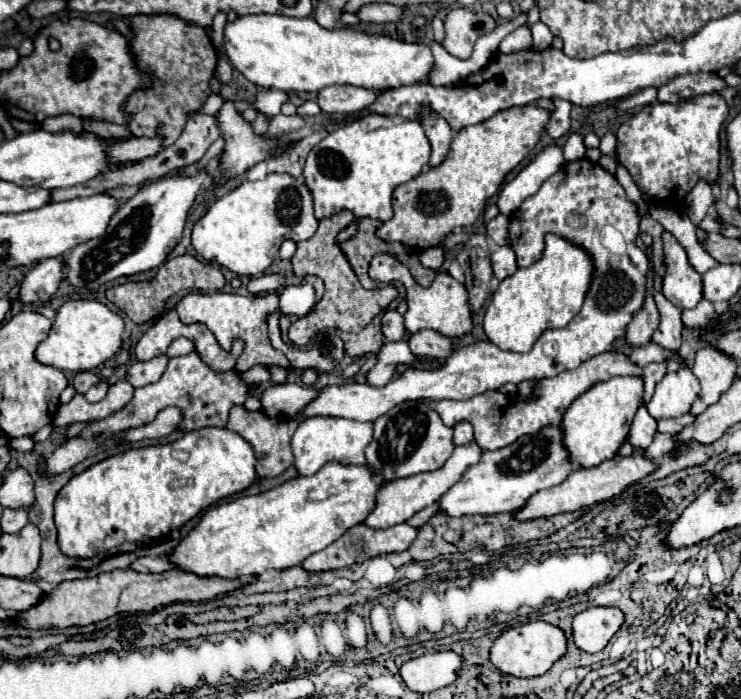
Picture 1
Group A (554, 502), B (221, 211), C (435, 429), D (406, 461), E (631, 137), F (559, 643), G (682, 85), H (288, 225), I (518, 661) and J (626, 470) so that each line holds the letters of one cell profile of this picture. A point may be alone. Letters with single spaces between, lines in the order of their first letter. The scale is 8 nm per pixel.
A J
B H
C D
E
F I
G

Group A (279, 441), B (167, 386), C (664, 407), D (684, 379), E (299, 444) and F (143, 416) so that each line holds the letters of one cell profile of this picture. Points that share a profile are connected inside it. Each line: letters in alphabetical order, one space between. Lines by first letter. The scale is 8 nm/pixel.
A
B F
C D
E

